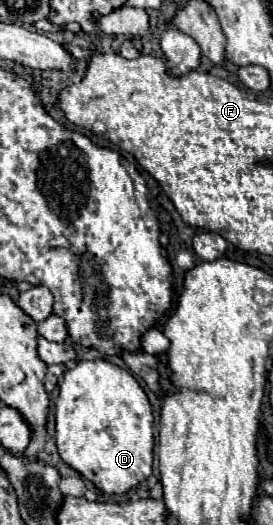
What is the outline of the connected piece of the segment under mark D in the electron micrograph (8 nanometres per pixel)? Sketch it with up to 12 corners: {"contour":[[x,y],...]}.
{"contour":[[81,360],[57,450],[107,494],[151,476],[154,418],[129,370]]}

